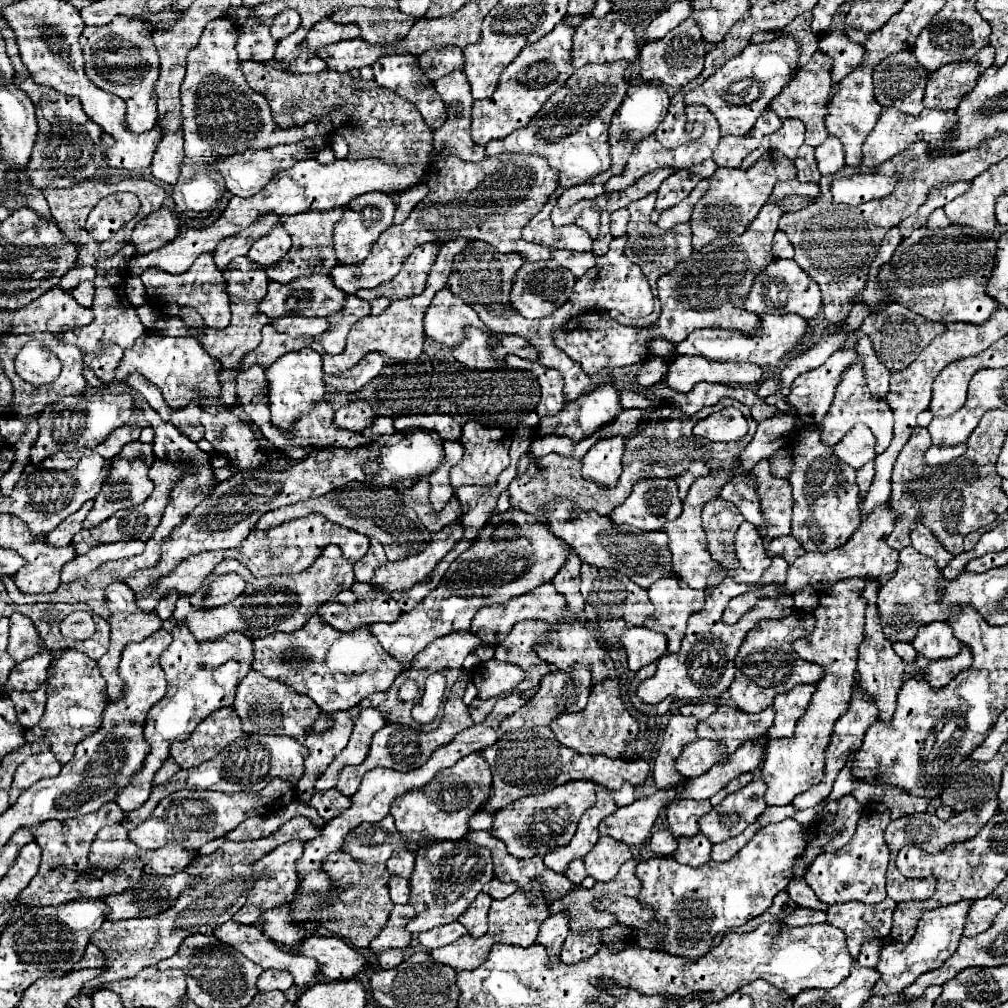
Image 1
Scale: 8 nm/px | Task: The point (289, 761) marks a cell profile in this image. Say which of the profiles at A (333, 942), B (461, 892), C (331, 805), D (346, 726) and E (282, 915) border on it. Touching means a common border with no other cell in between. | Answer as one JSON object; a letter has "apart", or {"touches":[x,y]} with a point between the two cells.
{"A":"apart","B":"apart","C":"apart","D":{"touches":[303,761]},"E":"apart"}

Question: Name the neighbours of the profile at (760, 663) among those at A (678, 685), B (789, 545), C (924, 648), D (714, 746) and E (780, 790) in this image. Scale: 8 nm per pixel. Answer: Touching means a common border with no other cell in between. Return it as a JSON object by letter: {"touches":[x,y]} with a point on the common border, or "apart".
{"A":{"touches":[740,646]},"B":"apart","C":"apart","D":"apart","E":{"touches":[807,659]}}

